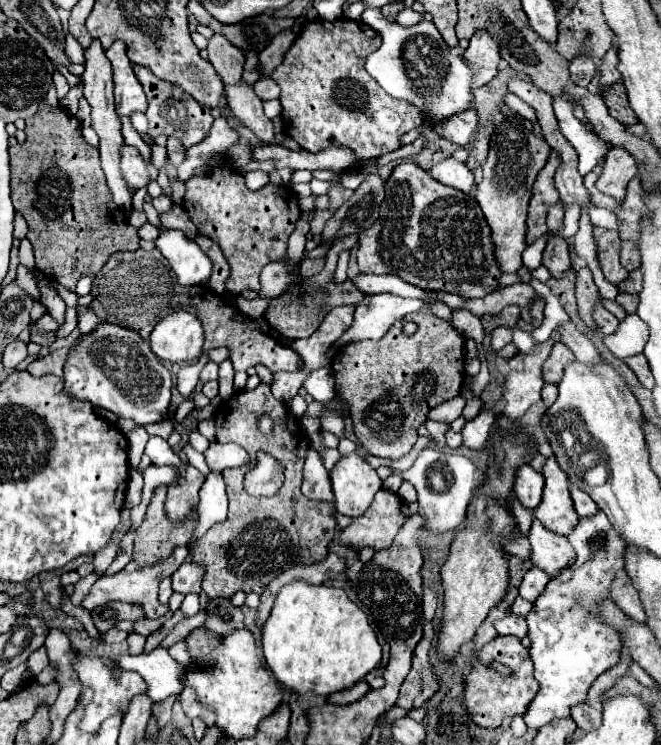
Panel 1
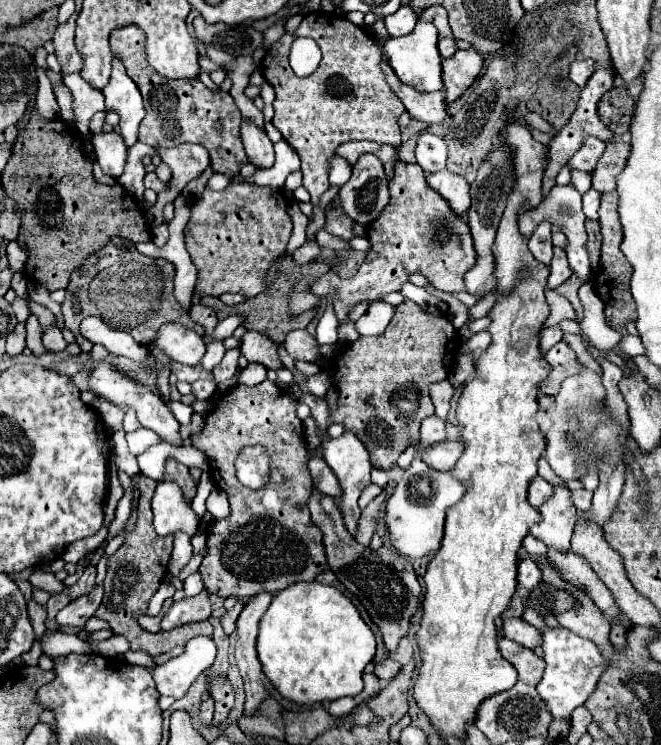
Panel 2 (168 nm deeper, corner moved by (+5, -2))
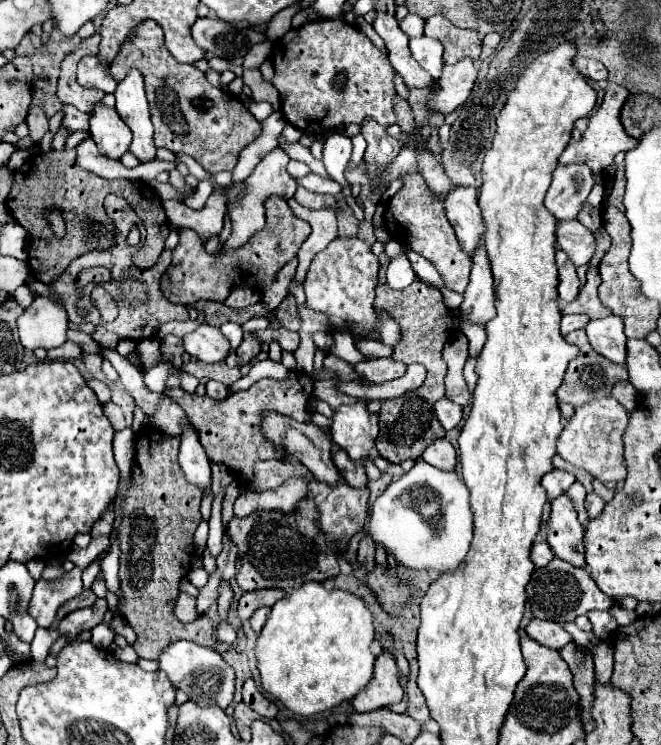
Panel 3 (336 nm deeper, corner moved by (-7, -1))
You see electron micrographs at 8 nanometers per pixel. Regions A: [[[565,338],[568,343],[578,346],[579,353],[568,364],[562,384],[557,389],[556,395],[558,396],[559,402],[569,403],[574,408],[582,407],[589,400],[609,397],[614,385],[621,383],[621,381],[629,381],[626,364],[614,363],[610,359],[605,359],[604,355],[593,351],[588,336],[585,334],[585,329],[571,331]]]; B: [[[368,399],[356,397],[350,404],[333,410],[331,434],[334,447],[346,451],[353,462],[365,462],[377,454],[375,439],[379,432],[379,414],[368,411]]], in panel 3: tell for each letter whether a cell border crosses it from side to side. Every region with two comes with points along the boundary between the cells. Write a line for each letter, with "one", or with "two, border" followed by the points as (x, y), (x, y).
A: one
B: one

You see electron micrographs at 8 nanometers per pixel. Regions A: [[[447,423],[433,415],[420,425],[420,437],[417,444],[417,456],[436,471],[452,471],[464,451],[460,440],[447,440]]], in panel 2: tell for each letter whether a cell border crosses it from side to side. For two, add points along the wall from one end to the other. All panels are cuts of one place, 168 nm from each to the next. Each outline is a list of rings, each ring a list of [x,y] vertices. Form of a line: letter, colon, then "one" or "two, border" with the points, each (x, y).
A: two, border (446, 440), (432, 443), (420, 455)

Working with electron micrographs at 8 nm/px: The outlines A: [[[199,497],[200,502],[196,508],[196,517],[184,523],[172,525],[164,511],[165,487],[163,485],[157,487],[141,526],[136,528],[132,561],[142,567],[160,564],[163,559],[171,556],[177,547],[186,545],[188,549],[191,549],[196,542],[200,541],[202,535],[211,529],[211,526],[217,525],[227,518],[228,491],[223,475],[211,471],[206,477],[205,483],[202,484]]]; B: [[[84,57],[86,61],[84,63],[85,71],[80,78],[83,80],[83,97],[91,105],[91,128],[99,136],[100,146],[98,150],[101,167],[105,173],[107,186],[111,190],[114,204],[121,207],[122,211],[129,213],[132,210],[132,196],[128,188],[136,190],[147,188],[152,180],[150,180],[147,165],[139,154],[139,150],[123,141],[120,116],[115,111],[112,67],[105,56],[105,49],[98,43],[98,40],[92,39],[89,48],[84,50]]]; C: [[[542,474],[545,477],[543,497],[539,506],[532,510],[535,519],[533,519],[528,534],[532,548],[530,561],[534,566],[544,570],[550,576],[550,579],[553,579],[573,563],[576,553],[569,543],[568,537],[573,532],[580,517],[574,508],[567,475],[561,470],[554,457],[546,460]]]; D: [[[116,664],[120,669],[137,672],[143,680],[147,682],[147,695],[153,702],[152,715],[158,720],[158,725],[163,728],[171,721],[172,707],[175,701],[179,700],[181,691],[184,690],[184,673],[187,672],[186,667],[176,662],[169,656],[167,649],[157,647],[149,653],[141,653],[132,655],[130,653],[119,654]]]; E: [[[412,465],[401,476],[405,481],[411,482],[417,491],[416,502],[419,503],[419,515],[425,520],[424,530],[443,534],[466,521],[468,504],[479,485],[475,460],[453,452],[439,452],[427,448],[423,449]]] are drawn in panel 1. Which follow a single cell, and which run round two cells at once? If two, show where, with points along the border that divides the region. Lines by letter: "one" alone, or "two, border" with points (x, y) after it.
A: two, border (196, 517), (196, 525), (186, 545)
B: two, border (123, 142), (120, 145), (119, 151), (119, 169), (121, 177), (128, 187)
C: two, border (535, 519), (548, 529), (567, 537)
D: two, border (178, 698), (173, 694), (153, 704)
E: one

